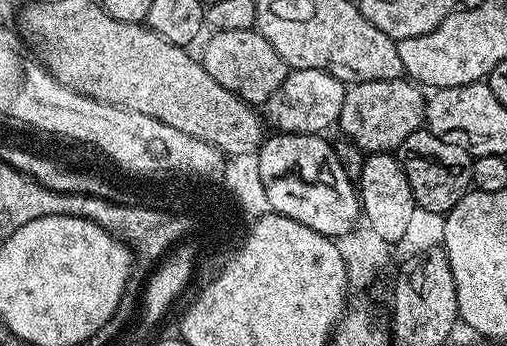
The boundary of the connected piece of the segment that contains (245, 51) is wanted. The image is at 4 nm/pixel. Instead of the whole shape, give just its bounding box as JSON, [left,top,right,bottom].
[199,29,290,104]

